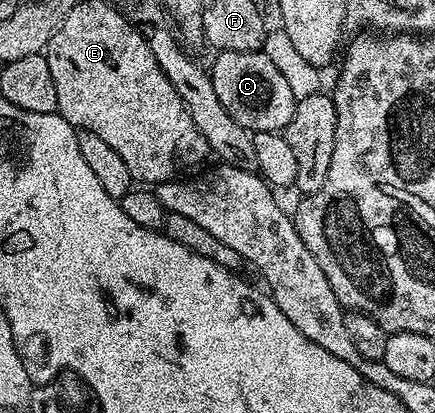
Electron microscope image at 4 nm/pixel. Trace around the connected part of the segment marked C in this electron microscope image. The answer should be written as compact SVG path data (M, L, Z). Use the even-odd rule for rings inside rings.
M220 51L215 56L210 64L210 76L222 107L230 111L230 119L234 119L234 123L242 123L242 127L252 133L278 133L284 130L290 119L294 119L297 99L285 76L265 53Z

